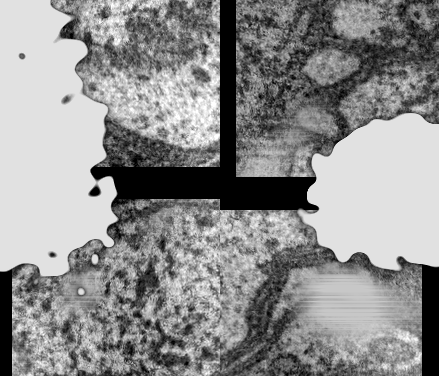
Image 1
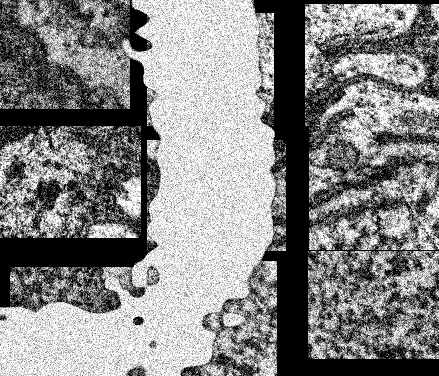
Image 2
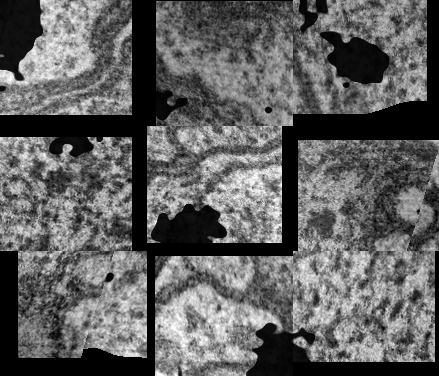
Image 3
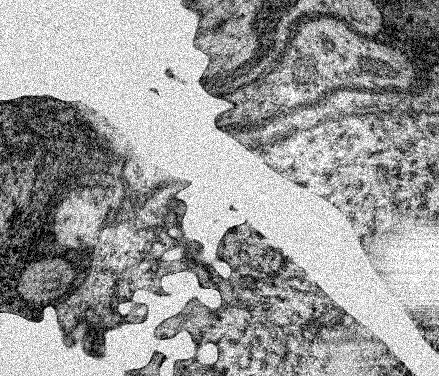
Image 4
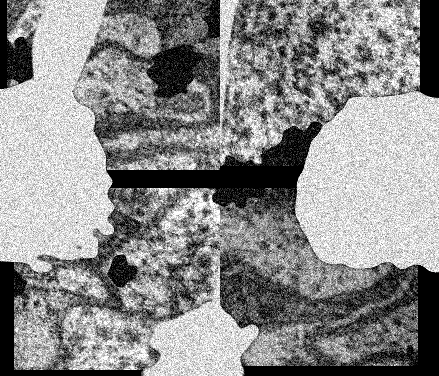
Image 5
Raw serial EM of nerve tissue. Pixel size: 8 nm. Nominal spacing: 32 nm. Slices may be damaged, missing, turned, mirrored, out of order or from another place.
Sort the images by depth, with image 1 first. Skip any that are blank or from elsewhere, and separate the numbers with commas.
1, 5, 2, 3, 4

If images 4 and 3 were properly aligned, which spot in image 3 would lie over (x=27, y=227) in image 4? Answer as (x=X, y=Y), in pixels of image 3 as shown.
(x=365, y=207)

